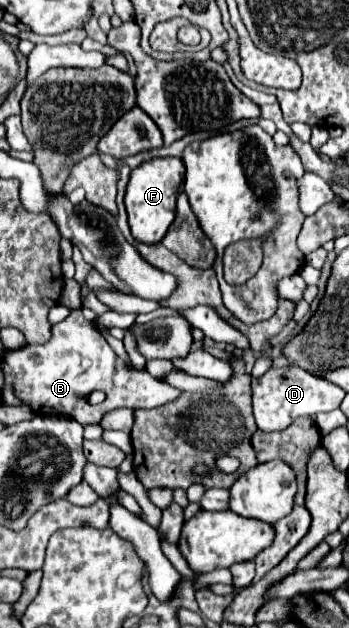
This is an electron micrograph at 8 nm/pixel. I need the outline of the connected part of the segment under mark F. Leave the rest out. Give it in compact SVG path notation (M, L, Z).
M153 158L149 162L143 162L137 170L133 170L125 194L125 206L131 234L137 242L149 246L163 242L169 226L175 220L175 202L177 196L183 192L183 182L185 182L185 166L181 158Z

